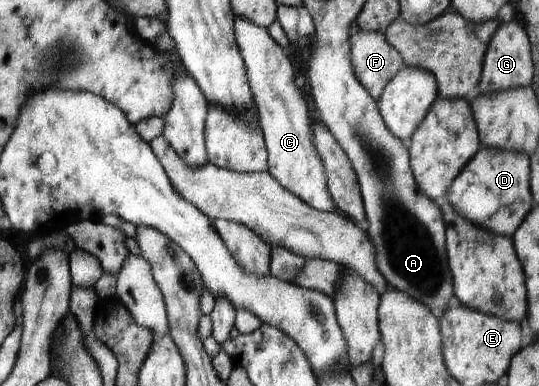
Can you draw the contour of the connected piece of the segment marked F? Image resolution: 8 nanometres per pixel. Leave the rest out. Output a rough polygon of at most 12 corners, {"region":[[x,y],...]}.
{"region":[[351,31],[351,63],[375,98],[403,67],[384,32]]}

